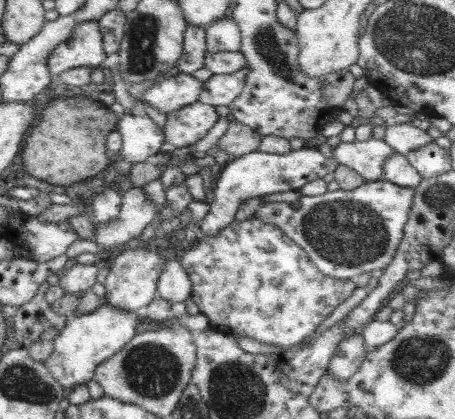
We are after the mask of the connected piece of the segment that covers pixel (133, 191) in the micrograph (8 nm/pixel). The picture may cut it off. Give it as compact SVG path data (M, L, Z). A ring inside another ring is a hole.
M132 187L123 196L121 211L116 220L106 224L96 223L96 243L103 246L125 244L137 238L156 218L156 205L142 187Z

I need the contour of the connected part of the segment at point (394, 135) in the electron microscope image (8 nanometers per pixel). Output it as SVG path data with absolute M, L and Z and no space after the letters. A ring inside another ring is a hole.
M409 123L388 126L384 136L384 142L389 144L396 153L402 155L433 140L427 131L411 126Z

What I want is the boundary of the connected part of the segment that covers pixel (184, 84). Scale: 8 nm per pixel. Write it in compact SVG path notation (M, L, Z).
M181 72L152 83L142 91L142 100L139 103L142 105L146 102L154 110L168 115L196 102L200 91L202 82L191 74Z

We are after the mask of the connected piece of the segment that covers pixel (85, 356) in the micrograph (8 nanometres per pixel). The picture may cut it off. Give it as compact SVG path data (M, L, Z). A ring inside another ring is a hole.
M104 302L90 314L69 315L66 325L53 340L52 354L48 355L43 364L46 364L50 374L60 382L60 386L67 393L79 384L88 384L88 381L94 378L95 368L130 342L136 334L136 326L140 320L142 318L139 313L112 308Z

